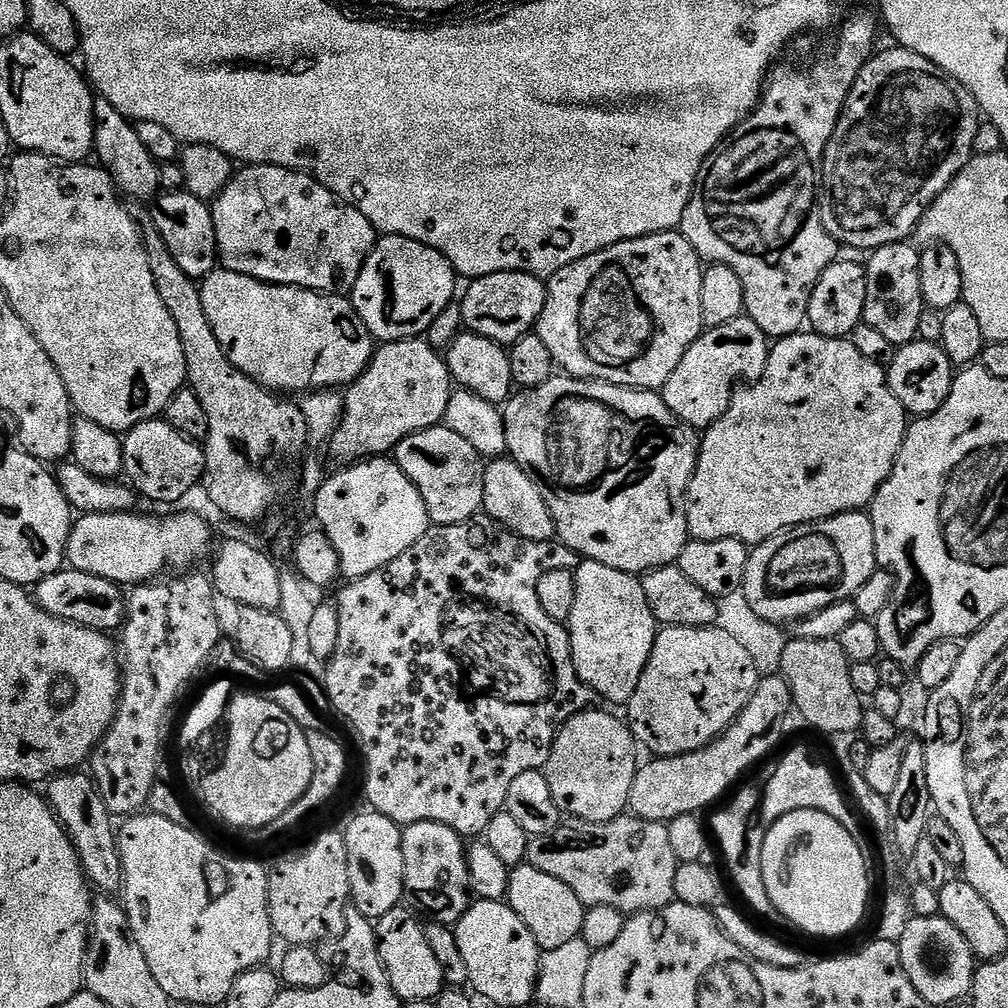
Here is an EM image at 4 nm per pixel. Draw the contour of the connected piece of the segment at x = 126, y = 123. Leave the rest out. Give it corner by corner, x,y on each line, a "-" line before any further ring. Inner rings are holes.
97,99
94,106
94,122
94,156
100,159
97,160
99,167
107,171
113,184
125,197
132,196
128,198
136,202
151,201
161,191
160,164
150,154
150,150
142,146
136,133
136,124
118,114
110,102
101,99

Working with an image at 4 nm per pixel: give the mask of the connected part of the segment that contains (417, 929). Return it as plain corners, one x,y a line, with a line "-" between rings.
404,906
390,910
390,914
382,914
382,918
375,921
378,950
380,951
380,957
384,963
386,974
390,978
390,986
401,1000
405,1002
410,1000
436,1000
446,988
444,971
442,966
438,966
438,958
434,958
434,950
430,950
430,942
426,942
424,924
421,921
416,921
415,918
417,919

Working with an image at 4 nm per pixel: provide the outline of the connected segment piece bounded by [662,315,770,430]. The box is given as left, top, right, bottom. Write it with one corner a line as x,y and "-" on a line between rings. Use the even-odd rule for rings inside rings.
747,315
734,318
734,322
726,322
726,326
705,330
694,346
682,354
678,370
674,370
674,374
670,374
664,383
662,395
666,406
670,406
673,414
691,428
706,430
718,422
722,414
726,414
732,393
741,382
755,382
762,378
769,351
769,337
758,330
758,326
754,326

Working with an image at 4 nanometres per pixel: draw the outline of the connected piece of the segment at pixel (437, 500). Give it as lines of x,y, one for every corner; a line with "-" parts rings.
447,426
410,434
410,438
397,446
394,459
406,478
414,482
418,494
422,494
428,519
433,525
461,524
473,519
483,509
485,457
480,456
466,438
454,434
454,430

